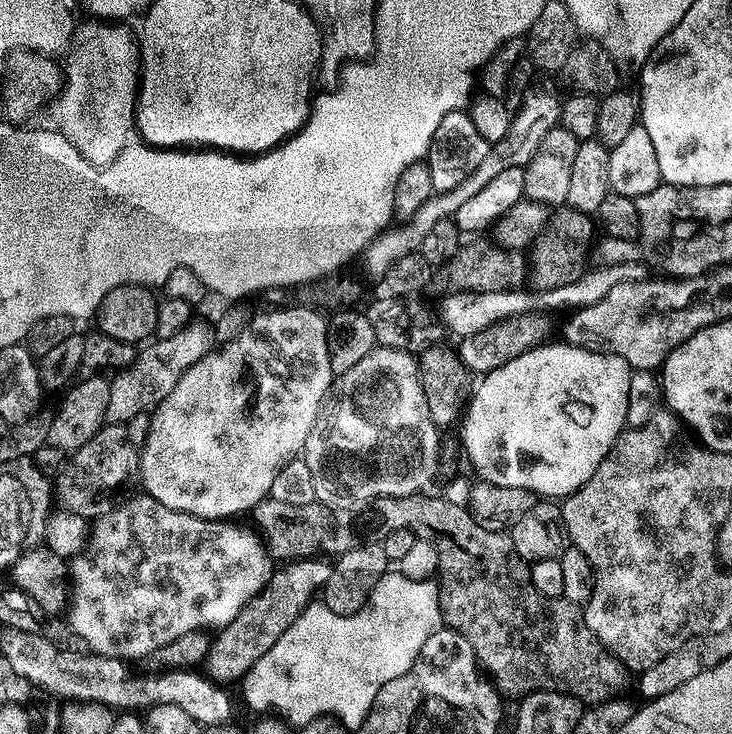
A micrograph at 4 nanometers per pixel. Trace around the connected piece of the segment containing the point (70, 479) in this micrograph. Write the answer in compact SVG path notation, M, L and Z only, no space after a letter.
M147 415L130 418L125 424L105 423L104 427L78 451L65 459L64 465L54 477L54 500L63 511L95 518L108 511L113 503L112 491L120 488L140 471L140 451L148 432Z

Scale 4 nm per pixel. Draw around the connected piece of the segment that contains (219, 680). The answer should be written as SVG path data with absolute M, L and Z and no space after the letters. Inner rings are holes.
M324 558L293 560L277 567L263 590L225 628L215 633L208 646L207 678L220 686L228 686L231 680L243 680L250 666L254 666L254 662L258 662L258 658L262 658L262 654L266 654L266 650L294 626L304 607L313 603L315 596L312 595L323 589L331 573L332 564Z

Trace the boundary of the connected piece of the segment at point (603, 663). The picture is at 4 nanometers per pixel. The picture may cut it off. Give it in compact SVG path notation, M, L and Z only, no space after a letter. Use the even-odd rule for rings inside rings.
M417 494L415 496L387 496L386 498L378 498L367 505L368 512L368 532L369 537L382 538L386 534L394 534L394 530L410 530L416 535L418 540L429 540L434 546L434 550L438 550L438 593L440 595L440 618L441 621L452 631L457 632L463 640L466 641L470 650L476 655L477 665L486 673L487 679L491 681L501 697L516 696L515 698L523 698L531 694L531 692L557 692L558 694L566 694L580 701L585 706L600 704L604 700L611 700L619 697L620 692L628 684L630 673L624 663L618 659L612 652L607 652L598 642L598 638L590 630L590 626L586 626L584 614L581 605L572 604L563 598L546 598L542 594L538 594L538 590L534 590L532 579L528 573L529 561L523 560L514 550L514 542L511 535L507 531L495 532L494 530L486 530L486 526L478 526L478 522L474 522L474 518L468 513L467 507L462 504L455 504L449 500L445 500L443 495L428 496L429 494Z

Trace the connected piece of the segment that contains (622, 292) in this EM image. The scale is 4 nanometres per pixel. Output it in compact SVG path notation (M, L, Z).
M644 279L634 282L622 282L598 302L585 308L577 308L572 318L564 326L563 339L579 348L588 348L591 352L609 352L628 363L629 368L641 368L647 372L659 369L664 359L675 350L672 344L644 344Z

